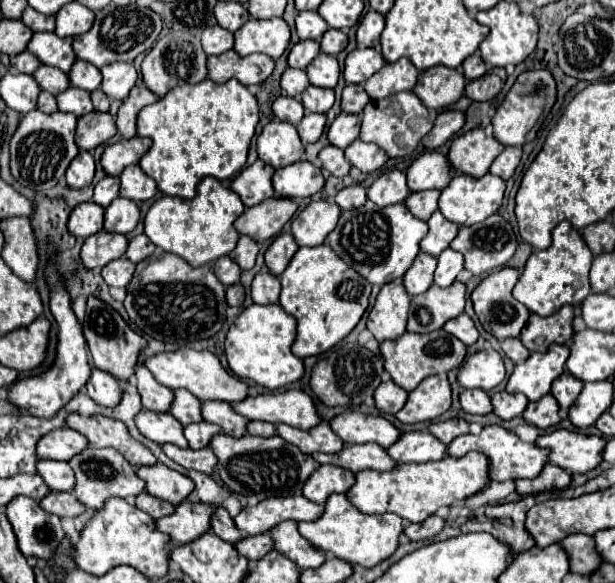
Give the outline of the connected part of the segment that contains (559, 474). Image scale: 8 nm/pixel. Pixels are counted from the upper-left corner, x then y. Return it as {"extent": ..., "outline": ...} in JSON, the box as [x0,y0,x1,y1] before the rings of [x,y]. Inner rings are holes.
{"extent":[516,464,572,496],"outline":[[[548,464],[540,476],[532,480],[516,480],[516,492],[522,496],[528,496],[528,494],[546,492],[546,490],[562,490],[562,488],[568,488],[570,482],[572,482],[570,472],[566,472],[560,466]]]}

